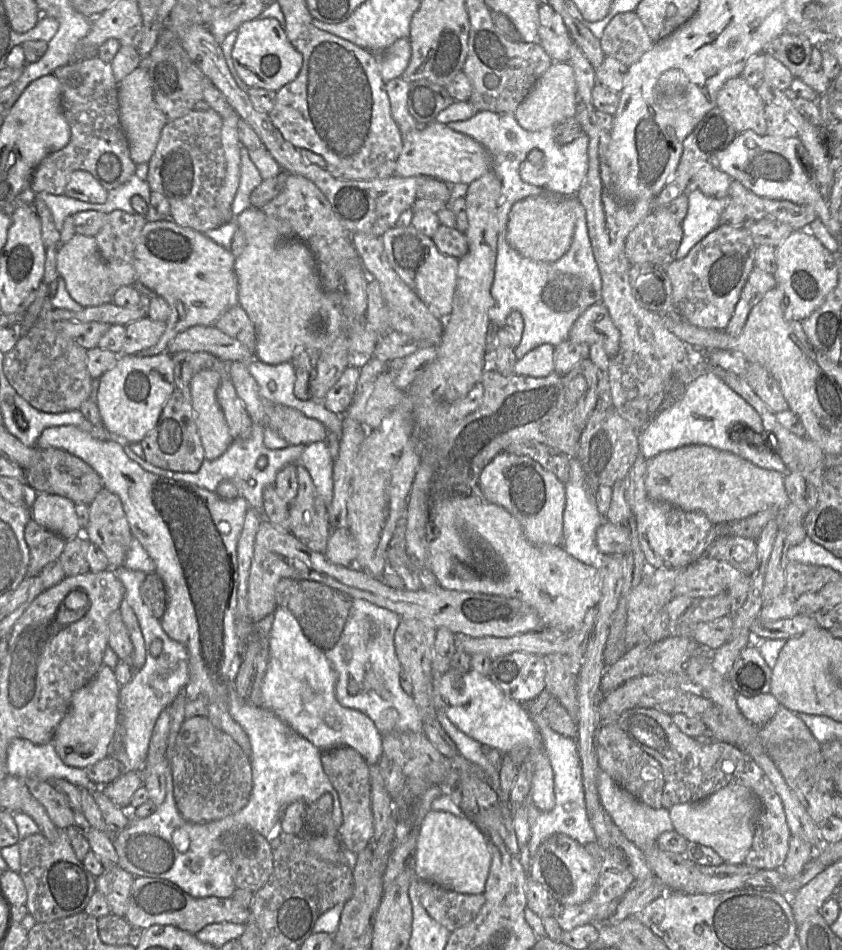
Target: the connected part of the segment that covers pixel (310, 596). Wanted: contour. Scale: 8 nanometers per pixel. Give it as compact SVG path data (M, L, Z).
M281 579L276 586L278 606L287 608L298 620L304 634L327 651L338 642L346 624L353 598L347 593L313 580Z

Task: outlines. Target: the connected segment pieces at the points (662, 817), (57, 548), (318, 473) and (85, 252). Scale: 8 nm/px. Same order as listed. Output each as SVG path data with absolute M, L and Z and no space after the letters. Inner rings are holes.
M600 769L597 777L598 793L602 807L626 838L643 853L657 845L657 839L662 833L674 829L669 809L664 807L654 809L642 803L617 785L606 772Z
M30 519L25 526L24 538L30 551L27 576L37 576L41 569L60 557L66 540Z
M323 440L307 444L297 462L309 470L328 512L333 500L334 463L327 442Z
M76 233L68 242L60 244L57 252L57 271L65 280L66 288L74 301L84 308L112 303L114 290L109 269L101 257L95 237Z

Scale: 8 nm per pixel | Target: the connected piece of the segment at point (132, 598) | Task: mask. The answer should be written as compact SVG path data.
M125 565L111 569L125 587L124 600L132 607L137 616L141 628L148 621L148 618L154 618L147 606L144 604L141 596L141 585L146 578L146 573L138 570L128 569Z

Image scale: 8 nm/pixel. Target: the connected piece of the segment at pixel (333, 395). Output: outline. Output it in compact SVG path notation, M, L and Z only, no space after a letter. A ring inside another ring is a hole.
M350 364L343 371L336 384L326 394L324 404L327 409L342 415L350 406L355 395L361 368Z

